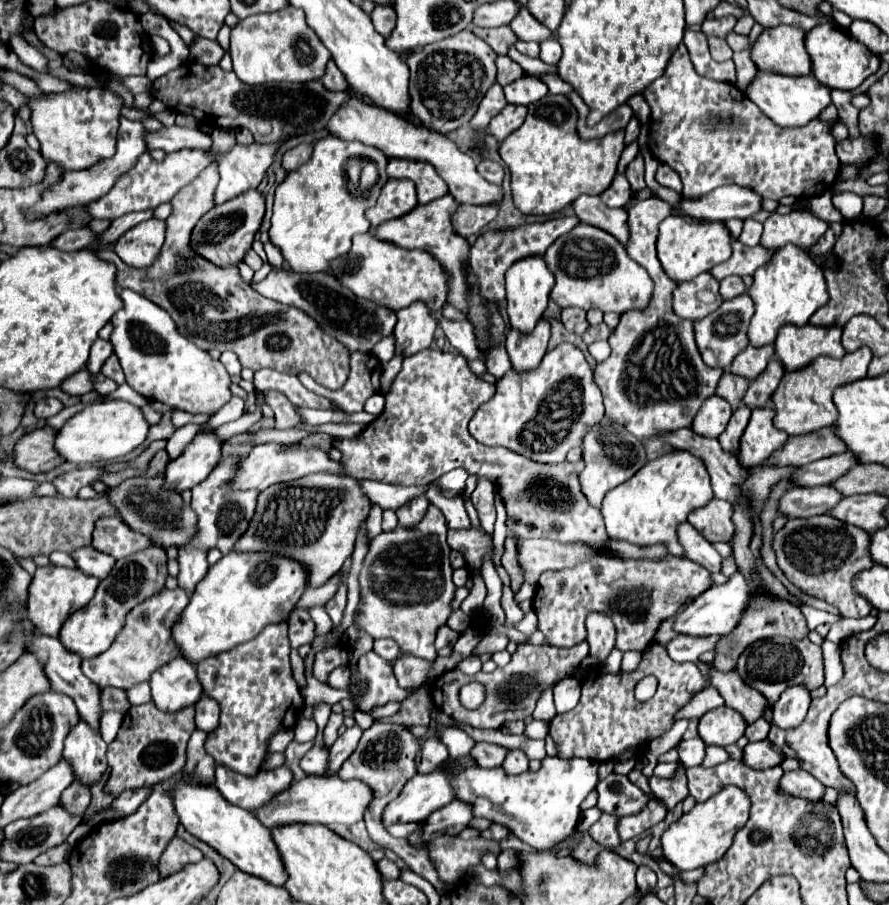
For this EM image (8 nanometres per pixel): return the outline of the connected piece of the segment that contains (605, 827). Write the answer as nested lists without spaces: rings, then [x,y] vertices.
[[[602,814],[600,820],[596,824],[590,826],[590,836],[602,844],[602,846],[618,846],[620,844],[620,836],[618,836],[618,816],[610,816],[610,814]]]

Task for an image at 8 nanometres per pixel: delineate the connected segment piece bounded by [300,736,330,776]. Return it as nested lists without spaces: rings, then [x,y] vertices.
[[[320,736],[320,740],[316,738],[314,746],[300,760],[300,766],[304,768],[306,774],[316,774],[316,776],[326,774],[326,756],[330,756],[330,748],[326,748],[326,744],[322,744],[322,736]]]

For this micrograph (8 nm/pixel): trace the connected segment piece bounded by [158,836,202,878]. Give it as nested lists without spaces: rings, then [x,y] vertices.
[[[174,836],[174,840],[170,840],[170,844],[166,846],[166,850],[158,862],[160,878],[166,878],[172,872],[178,872],[182,866],[186,866],[190,862],[198,862],[198,860],[202,860],[202,852],[198,848],[194,848],[192,844],[186,844],[182,838]]]

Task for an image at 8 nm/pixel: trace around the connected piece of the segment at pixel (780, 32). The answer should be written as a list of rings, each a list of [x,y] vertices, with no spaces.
[[[776,26],[776,28],[766,28],[756,42],[752,44],[750,56],[752,62],[756,64],[758,70],[766,72],[778,72],[782,76],[806,76],[810,74],[810,56],[804,48],[804,36],[806,32],[798,26]]]

